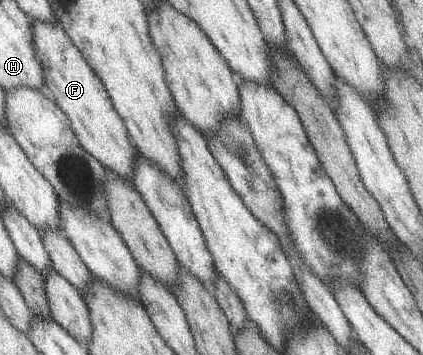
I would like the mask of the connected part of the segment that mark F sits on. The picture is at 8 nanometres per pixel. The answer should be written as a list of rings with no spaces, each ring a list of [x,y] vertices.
[[[57,21],[33,22],[32,37],[34,52],[44,70],[45,90],[68,116],[81,146],[107,170],[117,173],[132,184],[137,150],[130,142],[125,123],[115,110],[101,79],[91,70],[81,51]]]

